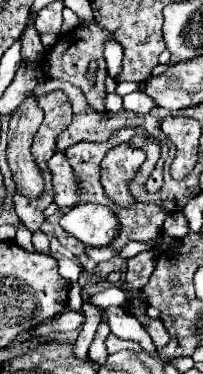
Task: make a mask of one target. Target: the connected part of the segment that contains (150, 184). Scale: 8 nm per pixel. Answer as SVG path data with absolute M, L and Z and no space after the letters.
M158 162L156 168L154 168L154 172L150 174L150 178L148 178L148 182L146 182L148 192L160 190L160 186L162 186L162 166L164 166L164 162Z

